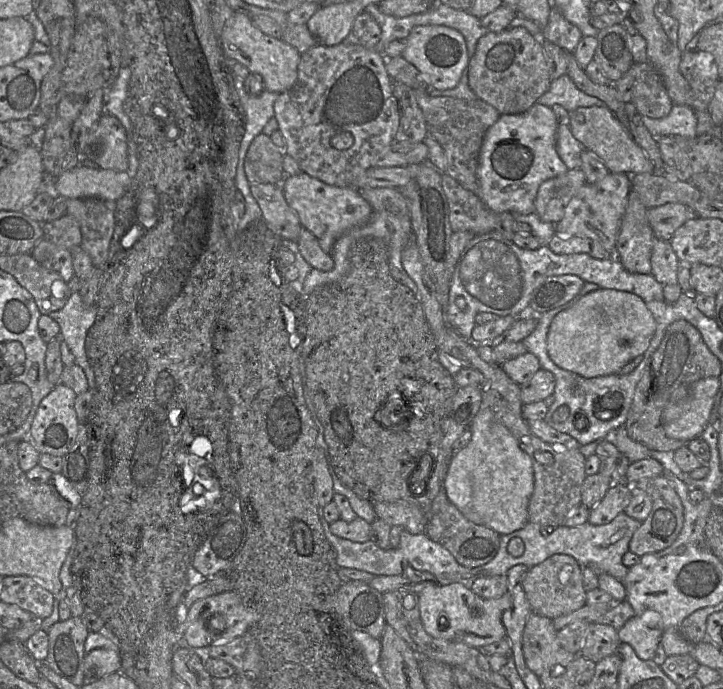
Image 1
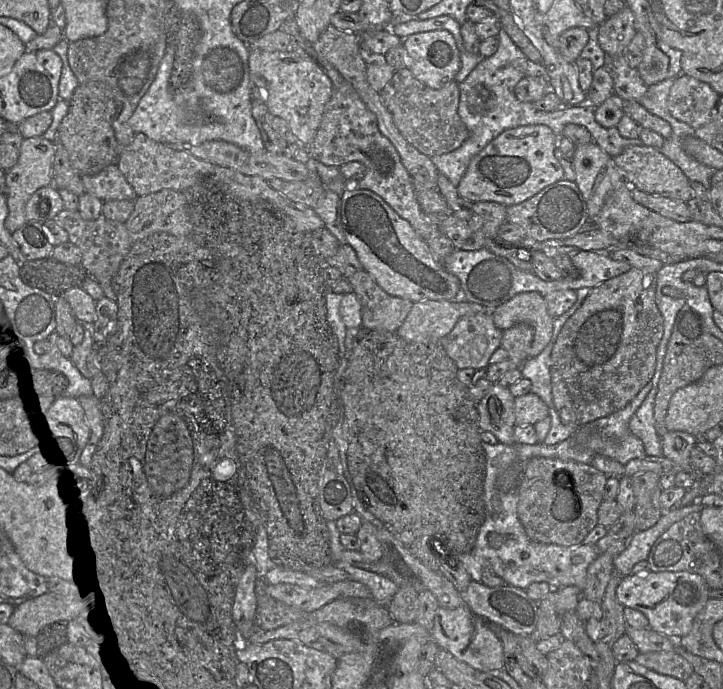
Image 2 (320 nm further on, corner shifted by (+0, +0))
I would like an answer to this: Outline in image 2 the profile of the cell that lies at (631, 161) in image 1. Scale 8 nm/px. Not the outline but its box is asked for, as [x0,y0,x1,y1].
[614,144,692,202]

